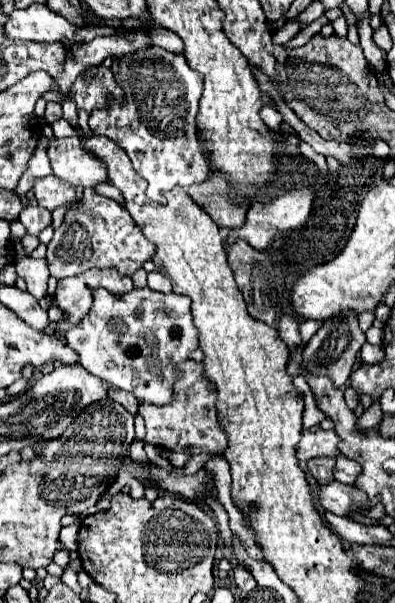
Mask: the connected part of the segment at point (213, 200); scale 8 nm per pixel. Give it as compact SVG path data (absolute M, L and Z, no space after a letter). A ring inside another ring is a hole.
M211 174L205 184L191 186L189 196L195 200L197 206L201 206L219 228L239 228L241 222L245 222L245 214L249 210L249 204L233 206L229 200L225 200L225 180L219 174Z

